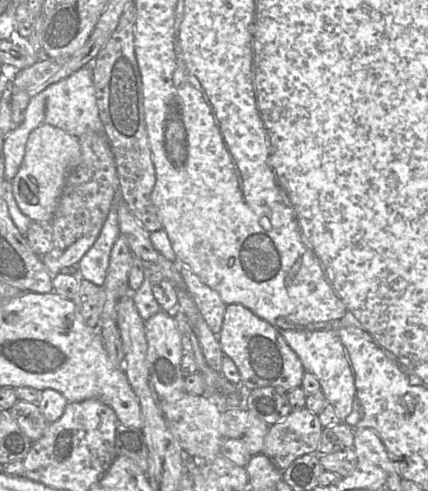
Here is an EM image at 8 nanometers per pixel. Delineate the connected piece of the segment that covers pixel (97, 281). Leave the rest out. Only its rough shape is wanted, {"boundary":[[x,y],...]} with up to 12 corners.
{"boundary":[[113,200],[98,238],[78,263],[79,278],[99,287],[119,236]]}

